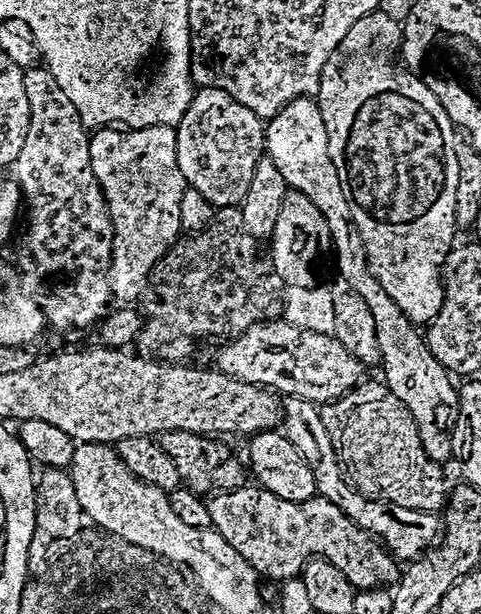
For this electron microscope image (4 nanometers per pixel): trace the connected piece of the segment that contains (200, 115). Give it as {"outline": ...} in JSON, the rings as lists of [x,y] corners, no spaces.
{"outline":[[[203,86],[188,104],[176,129],[176,160],[187,187],[200,192],[216,208],[241,207],[244,196],[248,196],[248,184],[252,184],[252,172],[256,172],[256,164],[264,157],[263,119],[228,96],[228,92]]]}

